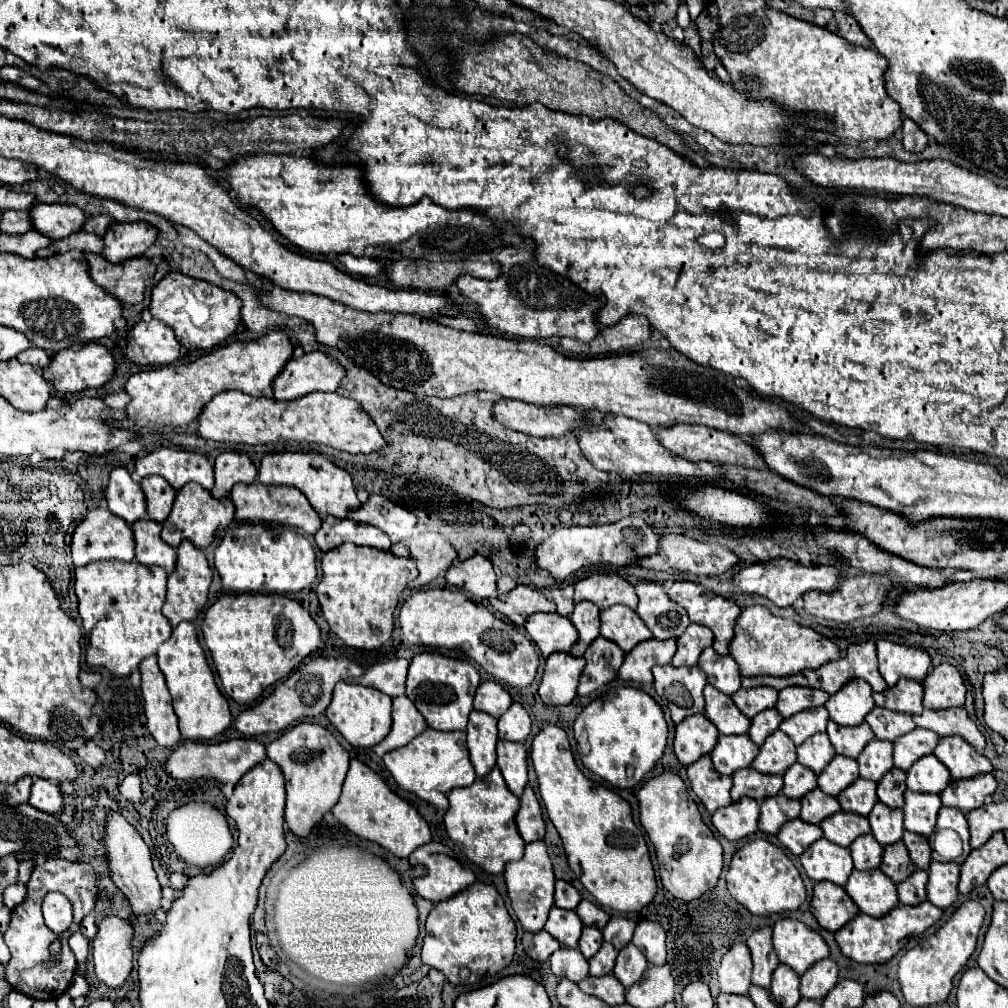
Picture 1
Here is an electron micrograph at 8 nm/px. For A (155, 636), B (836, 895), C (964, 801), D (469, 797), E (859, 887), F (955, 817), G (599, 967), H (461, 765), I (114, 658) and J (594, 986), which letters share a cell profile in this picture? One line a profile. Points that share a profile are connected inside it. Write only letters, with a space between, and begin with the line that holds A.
A I
B
C
D
E
F
G
H
J

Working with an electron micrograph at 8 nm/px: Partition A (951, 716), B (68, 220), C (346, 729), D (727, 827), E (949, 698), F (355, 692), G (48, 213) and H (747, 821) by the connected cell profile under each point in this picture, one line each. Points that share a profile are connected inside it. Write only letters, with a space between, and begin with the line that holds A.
A
B G
C F
D H
E

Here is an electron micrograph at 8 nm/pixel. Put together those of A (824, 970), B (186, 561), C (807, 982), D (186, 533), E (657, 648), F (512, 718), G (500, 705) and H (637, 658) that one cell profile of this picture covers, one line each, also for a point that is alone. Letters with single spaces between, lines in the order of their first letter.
A C
B
D
E H
F
G

